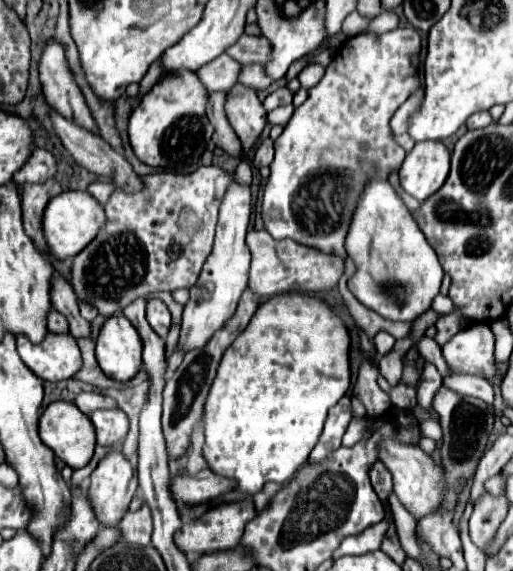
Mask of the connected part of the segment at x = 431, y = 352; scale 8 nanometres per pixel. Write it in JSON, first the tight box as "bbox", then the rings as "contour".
{"bbox":[414,336,446,376],"contour":[[[422,336],[422,338],[420,338],[414,346],[418,348],[418,352],[420,352],[420,356],[422,356],[422,358],[430,358],[432,362],[436,362],[436,366],[438,366],[440,374],[442,374],[442,376],[446,376],[446,362],[442,362],[442,352],[440,352],[440,346],[438,346],[432,338]]]}

